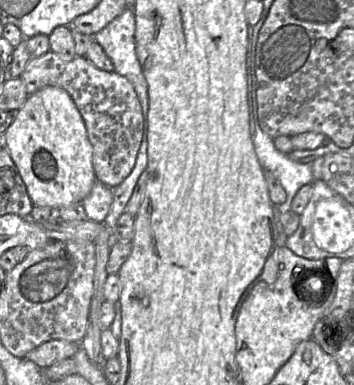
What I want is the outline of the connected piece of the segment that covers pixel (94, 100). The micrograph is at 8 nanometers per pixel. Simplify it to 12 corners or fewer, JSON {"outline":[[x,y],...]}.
{"outline":[[49,50],[19,77],[29,95],[71,95],[85,121],[95,175],[130,174],[144,121],[125,76]]}

